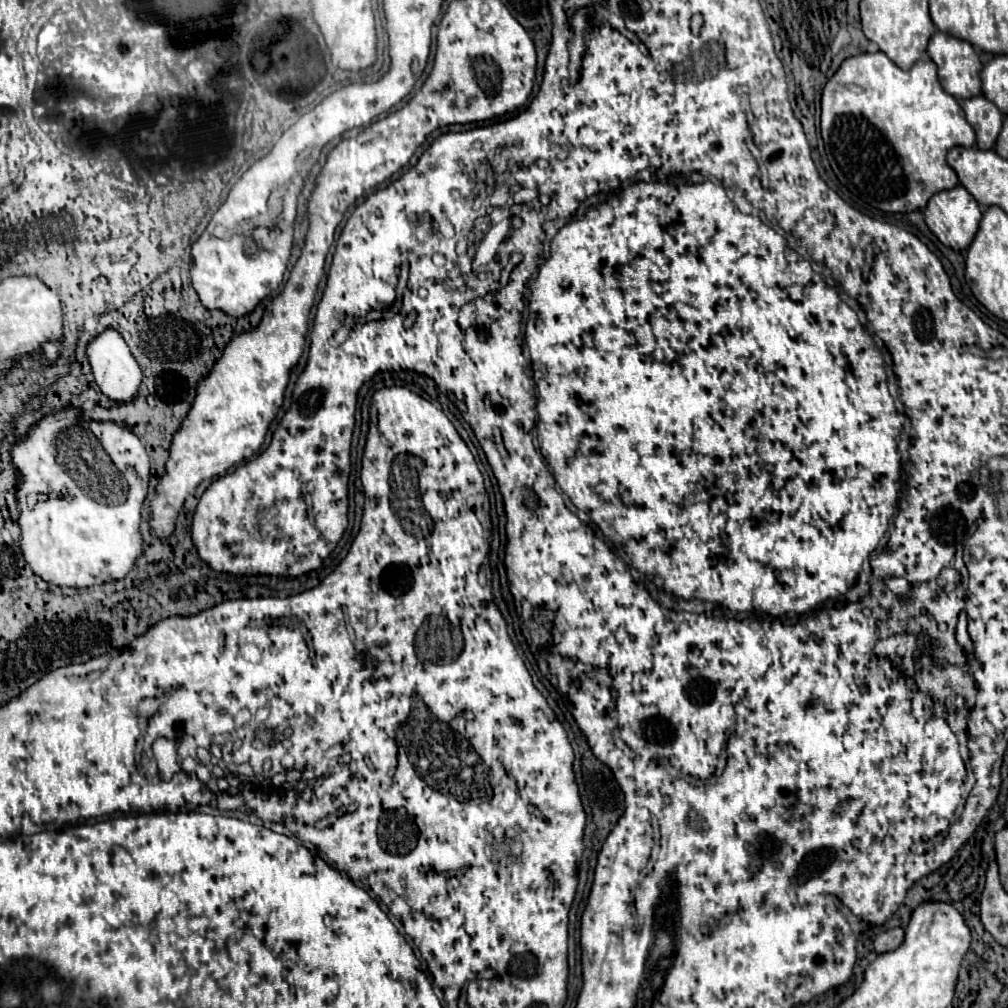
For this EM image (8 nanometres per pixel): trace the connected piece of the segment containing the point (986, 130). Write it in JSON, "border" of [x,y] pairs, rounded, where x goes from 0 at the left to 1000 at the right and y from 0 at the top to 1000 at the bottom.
{"border":[[[966,95],[954,101],[958,119],[968,131],[968,145],[982,149],[988,143],[990,131],[994,127],[994,111],[978,95]]]}

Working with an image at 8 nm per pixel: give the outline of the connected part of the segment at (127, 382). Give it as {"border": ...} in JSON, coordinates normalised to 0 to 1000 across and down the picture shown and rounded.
{"border":[[[105,325],[97,333],[93,333],[85,343],[85,351],[87,351],[89,363],[91,363],[91,371],[93,371],[95,381],[99,383],[99,387],[109,397],[127,399],[127,397],[135,395],[139,379],[141,379],[141,369],[139,369],[139,363],[137,363],[135,355],[131,353],[125,337],[121,335],[121,331],[117,327]]]}

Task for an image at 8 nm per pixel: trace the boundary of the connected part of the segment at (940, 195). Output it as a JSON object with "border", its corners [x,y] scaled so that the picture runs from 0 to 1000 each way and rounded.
{"border":[[[946,185],[942,188],[935,188],[935,190],[929,190],[921,202],[919,202],[919,208],[917,208],[917,218],[921,222],[921,226],[931,234],[931,238],[952,250],[952,248],[958,248],[962,244],[962,240],[966,238],[968,230],[970,230],[970,222],[972,222],[972,216],[974,216],[974,210],[970,206],[970,200],[966,198],[966,194],[954,185]]]}

